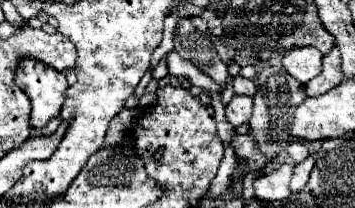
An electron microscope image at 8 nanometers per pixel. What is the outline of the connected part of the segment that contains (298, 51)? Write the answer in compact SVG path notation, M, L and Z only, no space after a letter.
M296 47L282 57L282 65L294 79L308 83L322 69L322 53L316 47Z

